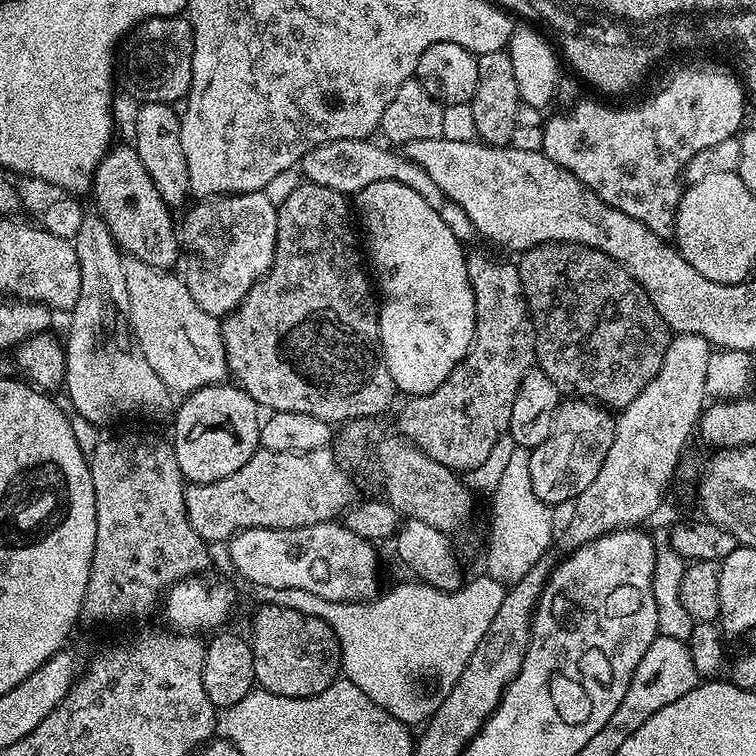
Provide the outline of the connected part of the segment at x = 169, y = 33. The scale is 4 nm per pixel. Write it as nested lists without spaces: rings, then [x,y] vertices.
[[[153,14],[129,31],[123,41],[124,53],[118,56],[118,76],[124,79],[124,88],[140,104],[171,104],[183,101],[192,85],[194,74],[194,34],[192,24],[180,14]]]

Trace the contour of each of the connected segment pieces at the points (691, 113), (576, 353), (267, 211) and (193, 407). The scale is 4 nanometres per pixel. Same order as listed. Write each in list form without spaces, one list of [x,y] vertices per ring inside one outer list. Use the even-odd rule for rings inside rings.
[[[680,68],[649,100],[633,108],[611,108],[584,100],[569,112],[545,119],[542,151],[598,194],[602,202],[638,218],[654,234],[671,237],[676,231],[684,168],[690,158],[706,146],[736,136],[745,123],[745,89],[732,76],[716,68]]]
[[[558,242],[526,248],[519,257],[518,267],[520,281],[524,287],[524,297],[528,303],[528,313],[532,316],[532,325],[536,335],[536,364],[550,378],[550,382],[554,382],[561,393],[567,394],[569,397],[595,400],[597,404],[602,404],[609,410],[623,410],[626,406],[630,406],[630,402],[634,402],[634,398],[638,398],[638,394],[642,394],[642,390],[646,390],[646,386],[654,378],[654,374],[658,374],[658,370],[662,366],[662,358],[666,358],[670,339],[668,323],[662,318],[662,314],[658,314],[658,310],[654,310],[654,302],[650,302],[646,290],[642,290],[640,283],[618,261],[585,244]]]
[[[267,191],[263,192],[240,192],[237,196],[217,196],[215,198],[204,198],[189,210],[184,216],[184,221],[179,221],[178,224],[178,239],[182,249],[182,268],[188,273],[183,273],[182,279],[187,284],[190,294],[194,294],[194,302],[198,302],[198,306],[202,306],[202,310],[206,310],[206,314],[215,316],[217,318],[223,318],[228,313],[233,312],[234,309],[240,306],[240,303],[246,298],[248,291],[253,288],[260,279],[268,272],[268,267],[272,264],[274,258],[274,250],[276,249],[276,210],[277,205],[272,204],[272,200],[268,197]]]
[[[221,382],[187,393],[174,412],[176,425],[170,443],[188,484],[209,484],[242,470],[260,448],[261,409],[244,389],[232,382]]]

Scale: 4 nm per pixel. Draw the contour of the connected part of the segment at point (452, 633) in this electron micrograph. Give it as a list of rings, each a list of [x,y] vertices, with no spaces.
[[[480,574],[477,580],[470,579],[456,592],[443,592],[432,585],[421,582],[400,584],[388,593],[377,595],[371,600],[359,602],[334,602],[326,598],[318,598],[318,594],[310,594],[310,590],[274,590],[267,589],[266,600],[270,604],[280,604],[300,611],[303,615],[317,616],[326,621],[336,635],[339,644],[339,667],[343,679],[348,680],[370,702],[382,706],[386,714],[398,718],[398,722],[409,726],[423,725],[431,717],[434,708],[422,697],[416,696],[416,683],[431,672],[445,672],[449,681],[457,680],[470,662],[470,654],[478,650],[478,642],[490,630],[490,622],[498,615],[502,607],[506,586],[486,574]]]

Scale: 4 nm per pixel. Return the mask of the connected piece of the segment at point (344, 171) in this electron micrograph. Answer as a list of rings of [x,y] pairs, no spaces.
[[[366,139],[335,140],[316,144],[314,150],[310,150],[301,158],[298,172],[304,175],[301,177],[309,184],[326,186],[330,190],[338,190],[345,194],[366,190],[366,186],[371,186],[373,182],[402,182],[402,186],[410,186],[410,190],[422,194],[422,198],[426,198],[426,202],[430,202],[430,206],[438,210],[442,222],[450,226],[450,230],[460,241],[468,242],[471,236],[477,235],[476,227],[470,222],[470,218],[466,218],[466,210],[462,210],[462,206],[458,206],[451,198],[444,196],[442,190],[434,186],[430,174],[426,174],[426,170],[418,166],[418,162],[414,162],[395,147],[372,143],[371,139]]]

